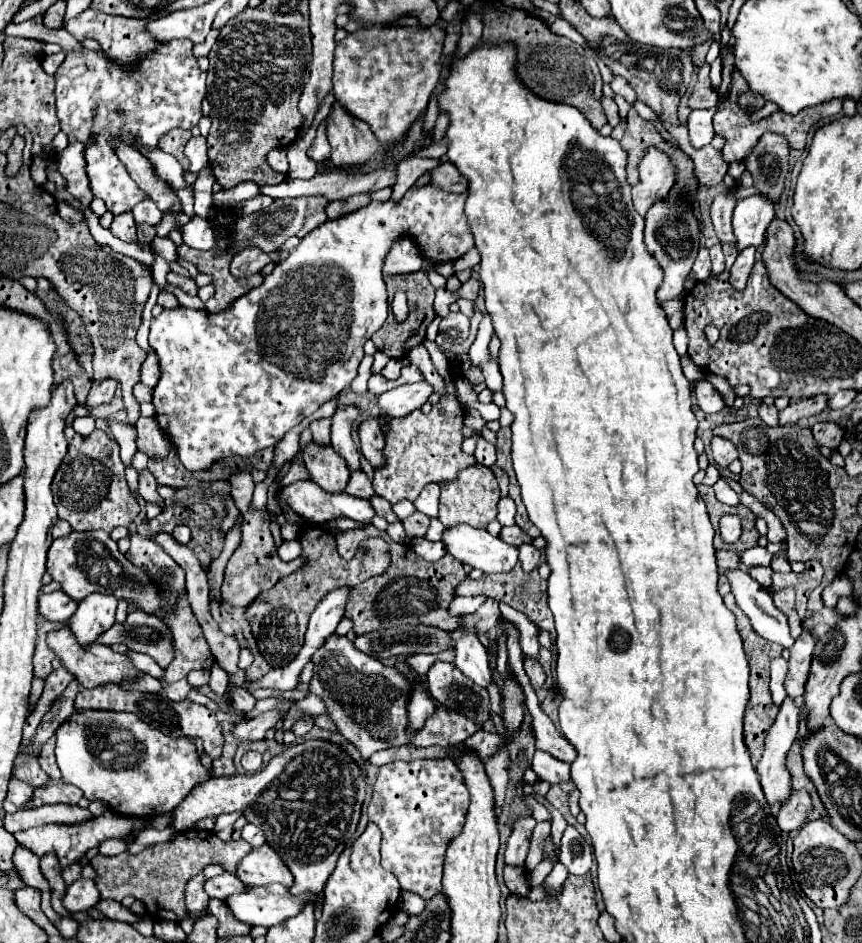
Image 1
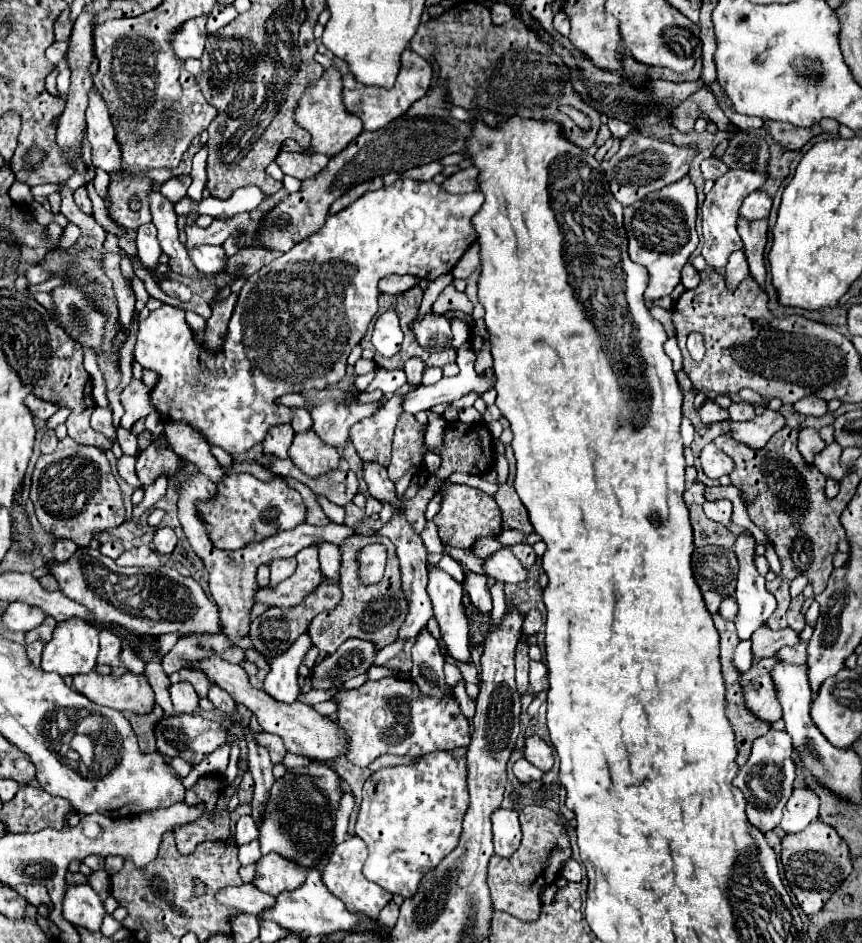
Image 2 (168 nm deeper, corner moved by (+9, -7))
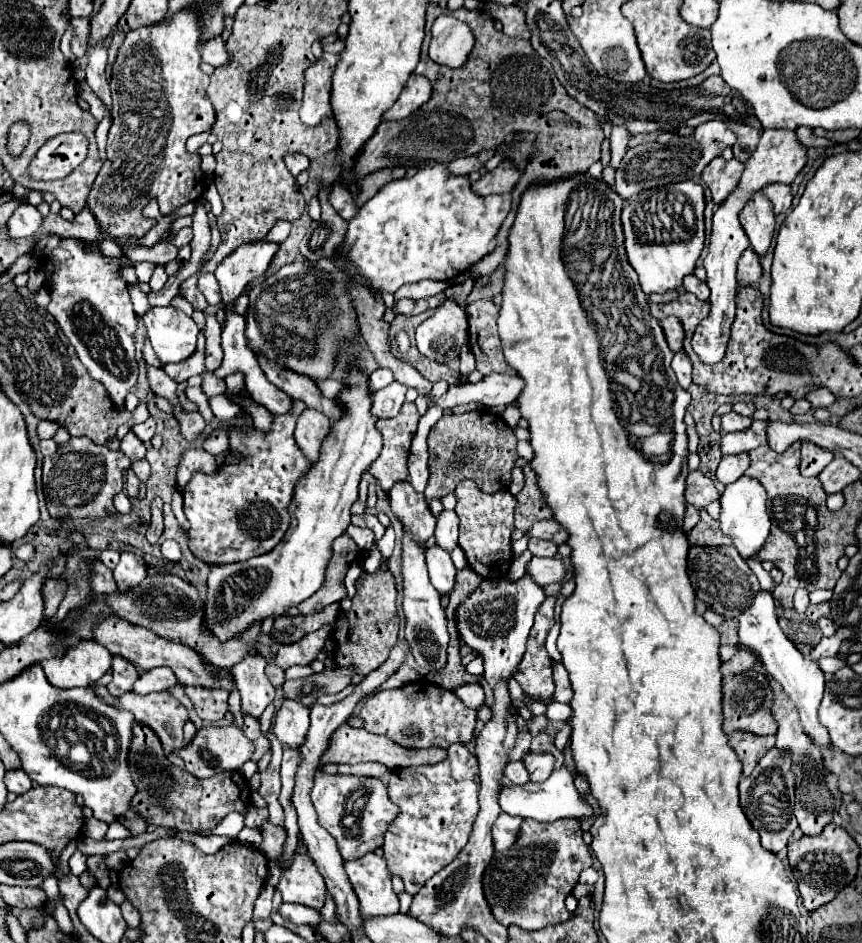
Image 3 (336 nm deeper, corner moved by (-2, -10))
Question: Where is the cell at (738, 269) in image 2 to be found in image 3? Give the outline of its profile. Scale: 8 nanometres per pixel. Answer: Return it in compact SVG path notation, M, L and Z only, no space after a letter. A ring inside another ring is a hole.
M749 247L745 249L745 253L741 255L739 263L737 263L737 281L741 287L747 285L757 285L761 279L761 265L759 265L759 255Z

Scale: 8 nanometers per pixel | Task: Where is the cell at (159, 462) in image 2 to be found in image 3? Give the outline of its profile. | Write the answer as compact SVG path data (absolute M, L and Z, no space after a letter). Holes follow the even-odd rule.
M147 459L133 463L133 465L131 465L131 469L135 471L135 475L137 475L143 483L147 483L147 479L151 477L151 465L149 465L149 461L147 461Z

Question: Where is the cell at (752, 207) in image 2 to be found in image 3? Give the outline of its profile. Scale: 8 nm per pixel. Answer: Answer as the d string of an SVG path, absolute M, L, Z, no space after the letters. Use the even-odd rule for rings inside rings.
M779 183L767 185L763 189L763 195L773 203L775 213L785 213L791 207L791 201L793 201L793 195L791 195L789 185L779 185Z

